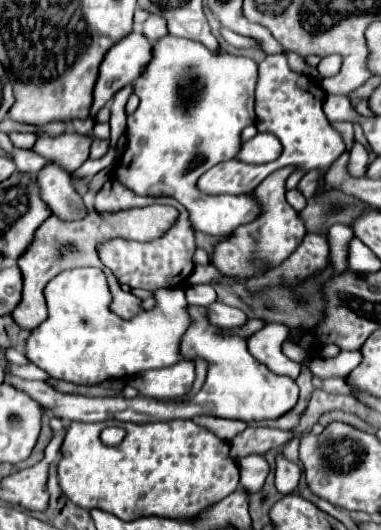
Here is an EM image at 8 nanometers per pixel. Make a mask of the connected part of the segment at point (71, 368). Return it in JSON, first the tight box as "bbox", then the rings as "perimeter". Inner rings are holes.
{"bbox":[26,268,190,384],"perimeter":[[[98,268],[64,270],[48,284],[44,294],[48,302],[48,318],[30,332],[30,338],[26,342],[26,356],[32,364],[46,370],[52,378],[60,378],[72,384],[96,384],[102,380],[128,378],[144,370],[166,368],[182,360],[178,342],[190,324],[190,316],[186,312],[188,302],[182,288],[160,288],[160,292],[154,292],[154,308],[140,312],[140,316],[134,316],[130,320],[122,320],[110,312],[108,306],[112,296],[106,276]]]}

